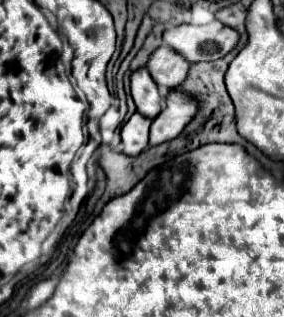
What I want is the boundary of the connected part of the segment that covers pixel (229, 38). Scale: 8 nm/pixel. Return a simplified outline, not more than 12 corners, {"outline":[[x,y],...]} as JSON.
{"outline":[[213,20],[165,30],[163,42],[189,62],[213,62],[239,32]]}

